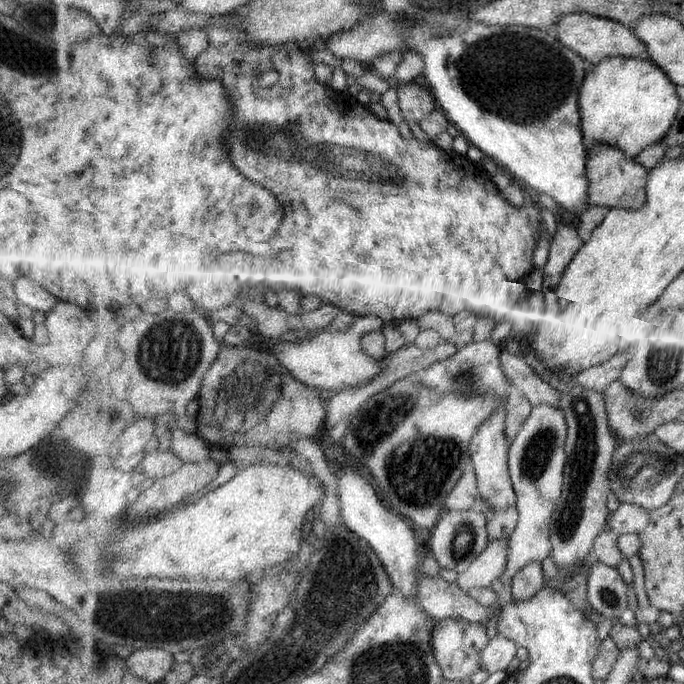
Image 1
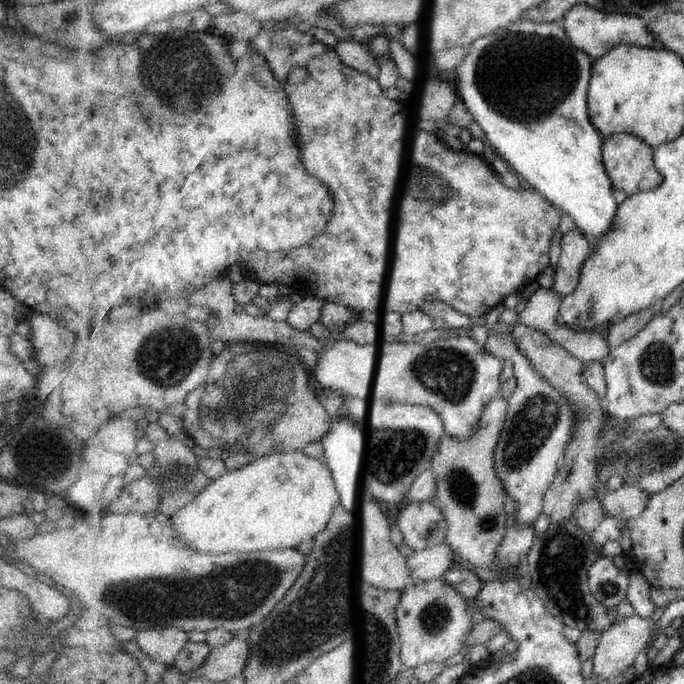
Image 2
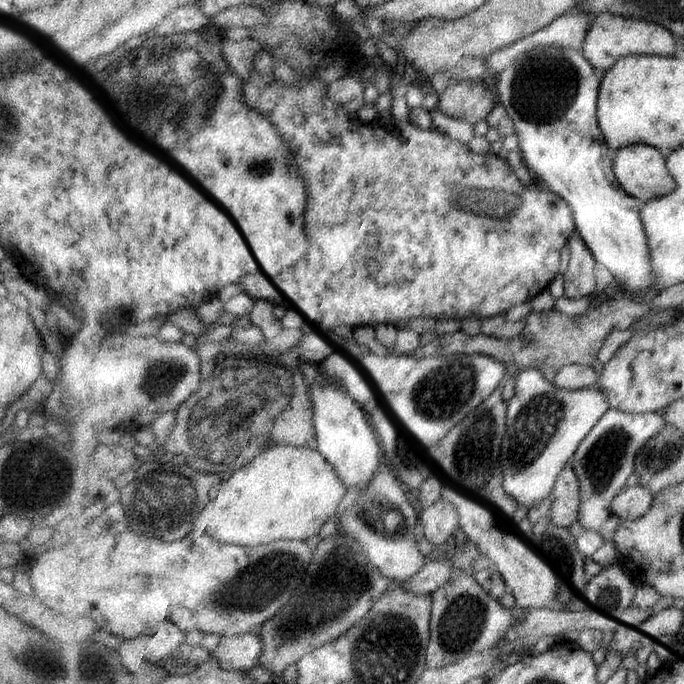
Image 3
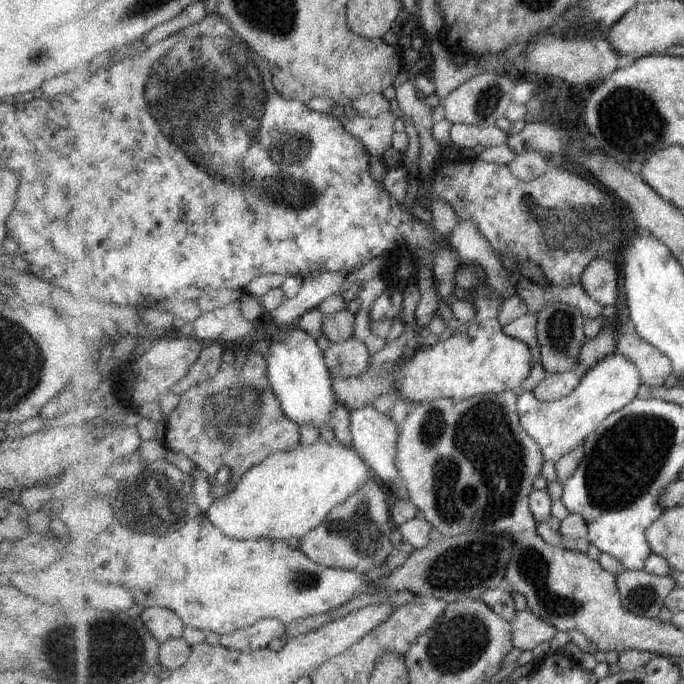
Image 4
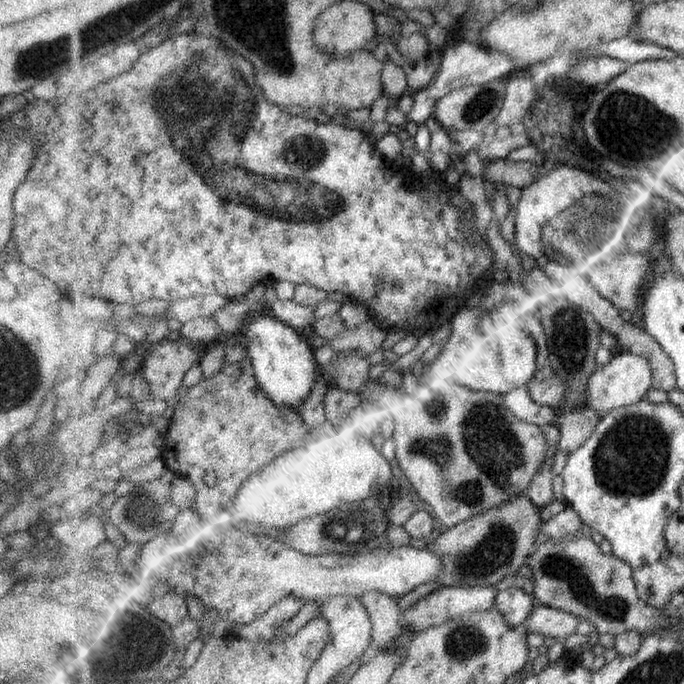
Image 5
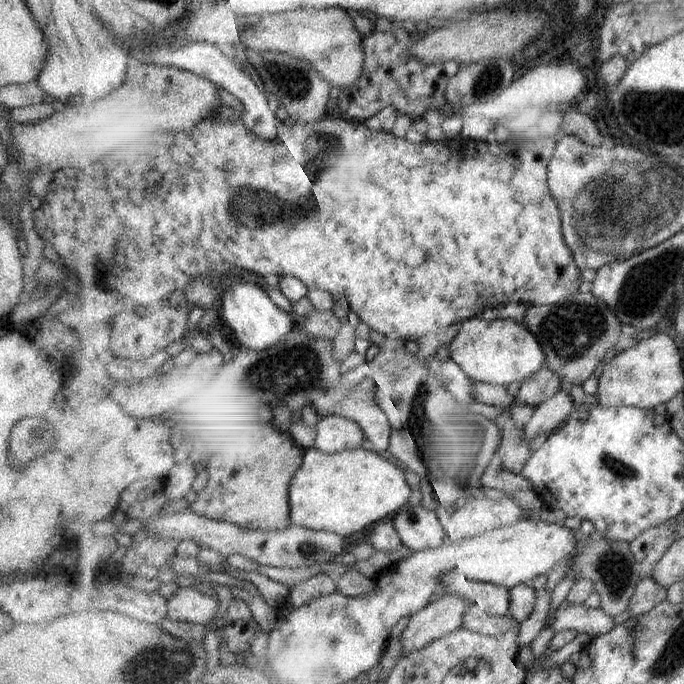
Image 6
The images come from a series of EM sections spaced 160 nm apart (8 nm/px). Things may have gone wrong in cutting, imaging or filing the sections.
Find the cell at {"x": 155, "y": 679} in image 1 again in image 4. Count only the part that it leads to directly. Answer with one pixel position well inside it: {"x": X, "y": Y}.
{"x": 166, "y": 624}

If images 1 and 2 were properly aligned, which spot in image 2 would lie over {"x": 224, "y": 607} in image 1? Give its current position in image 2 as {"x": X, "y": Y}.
{"x": 233, "y": 586}

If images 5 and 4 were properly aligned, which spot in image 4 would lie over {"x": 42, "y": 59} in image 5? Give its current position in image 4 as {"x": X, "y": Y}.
{"x": 47, "y": 54}

